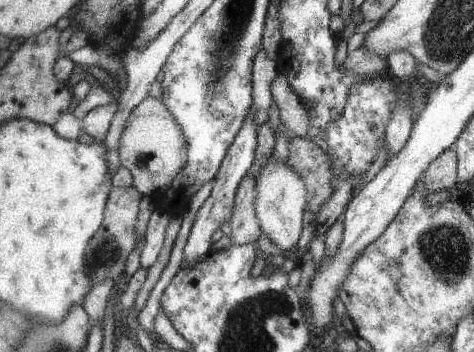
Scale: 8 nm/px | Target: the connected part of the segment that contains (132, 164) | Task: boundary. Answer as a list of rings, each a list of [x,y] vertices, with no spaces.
[[[147,95],[130,111],[126,118],[126,125],[119,137],[118,155],[121,166],[131,173],[132,185],[142,196],[147,195],[155,200],[156,197],[161,196],[168,189],[169,183],[186,163],[187,147],[180,126],[160,98]]]

